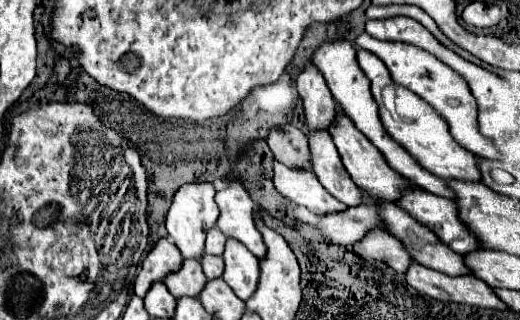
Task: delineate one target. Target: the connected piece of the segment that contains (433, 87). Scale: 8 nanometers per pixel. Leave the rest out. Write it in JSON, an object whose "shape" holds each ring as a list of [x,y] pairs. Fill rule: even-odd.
{"shape":[[[360,34],[356,38],[356,44],[364,50],[374,52],[386,64],[392,80],[398,86],[404,86],[404,88],[412,90],[416,96],[420,96],[424,102],[428,102],[448,122],[450,134],[460,146],[464,146],[472,154],[484,156],[484,158],[498,158],[496,148],[488,142],[488,138],[484,138],[478,132],[476,100],[472,98],[472,92],[470,92],[468,84],[464,84],[464,78],[460,78],[460,74],[456,74],[452,68],[448,68],[446,64],[442,64],[440,60],[430,56],[428,52],[424,52],[416,46],[404,44],[404,42],[380,42],[380,40],[376,40],[368,34]]]}

